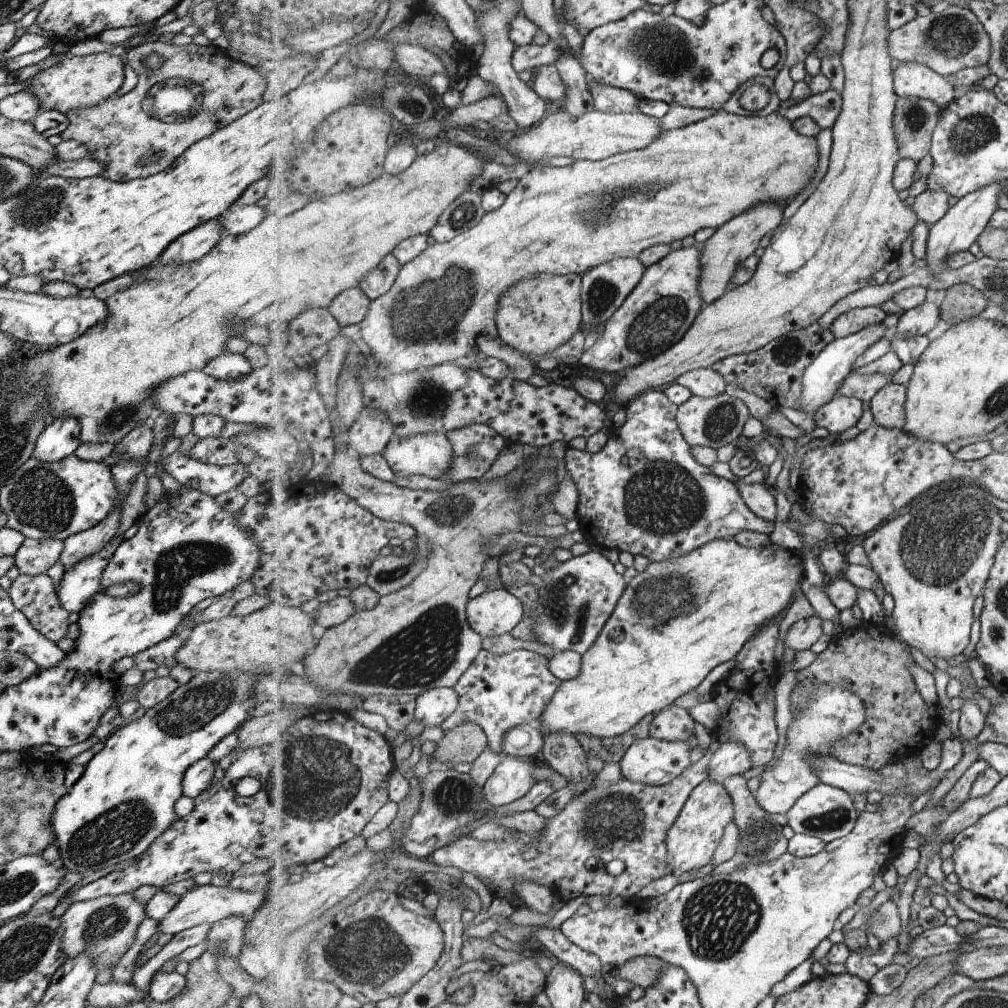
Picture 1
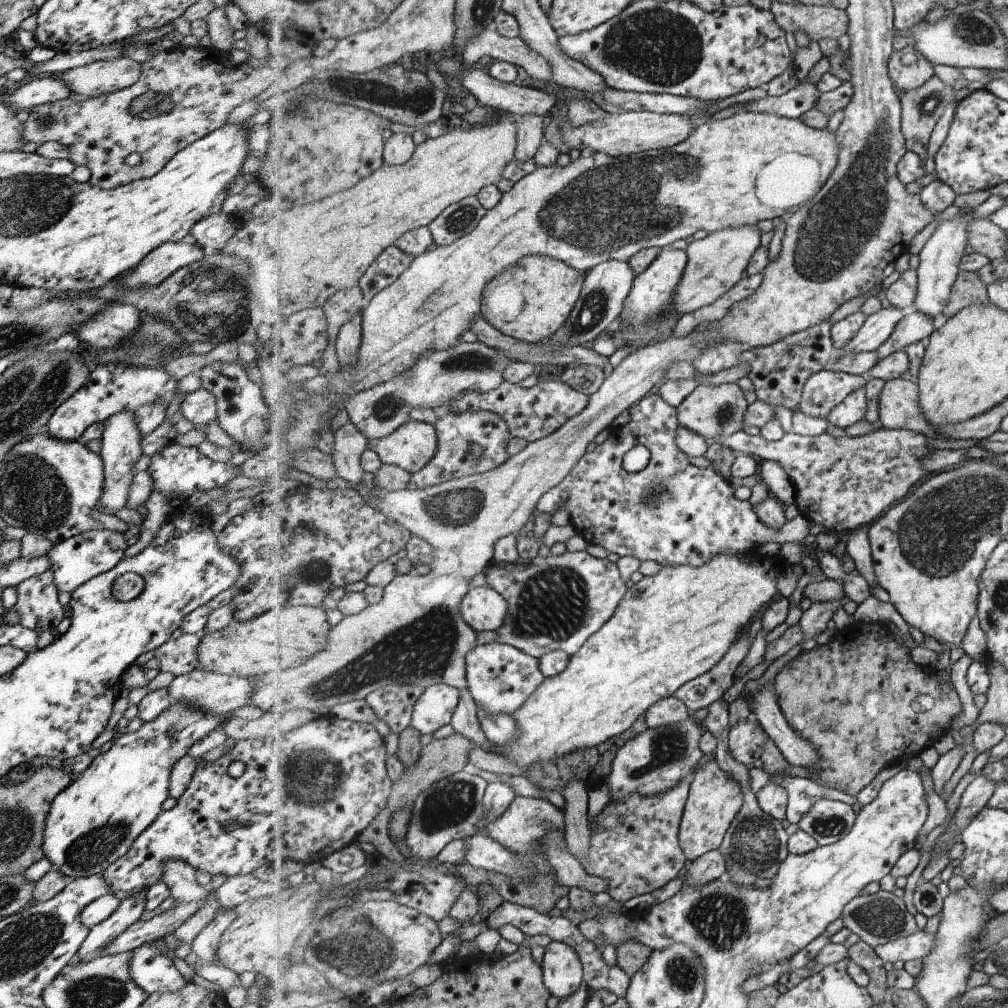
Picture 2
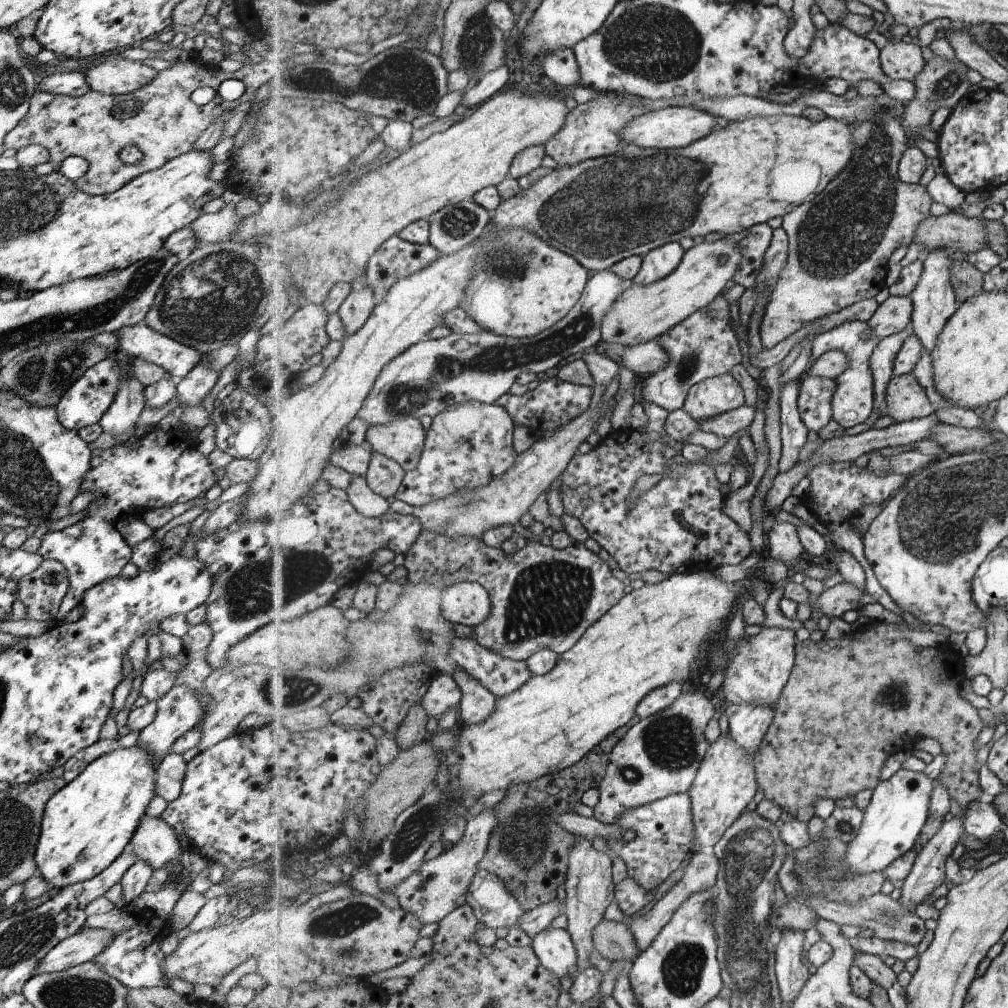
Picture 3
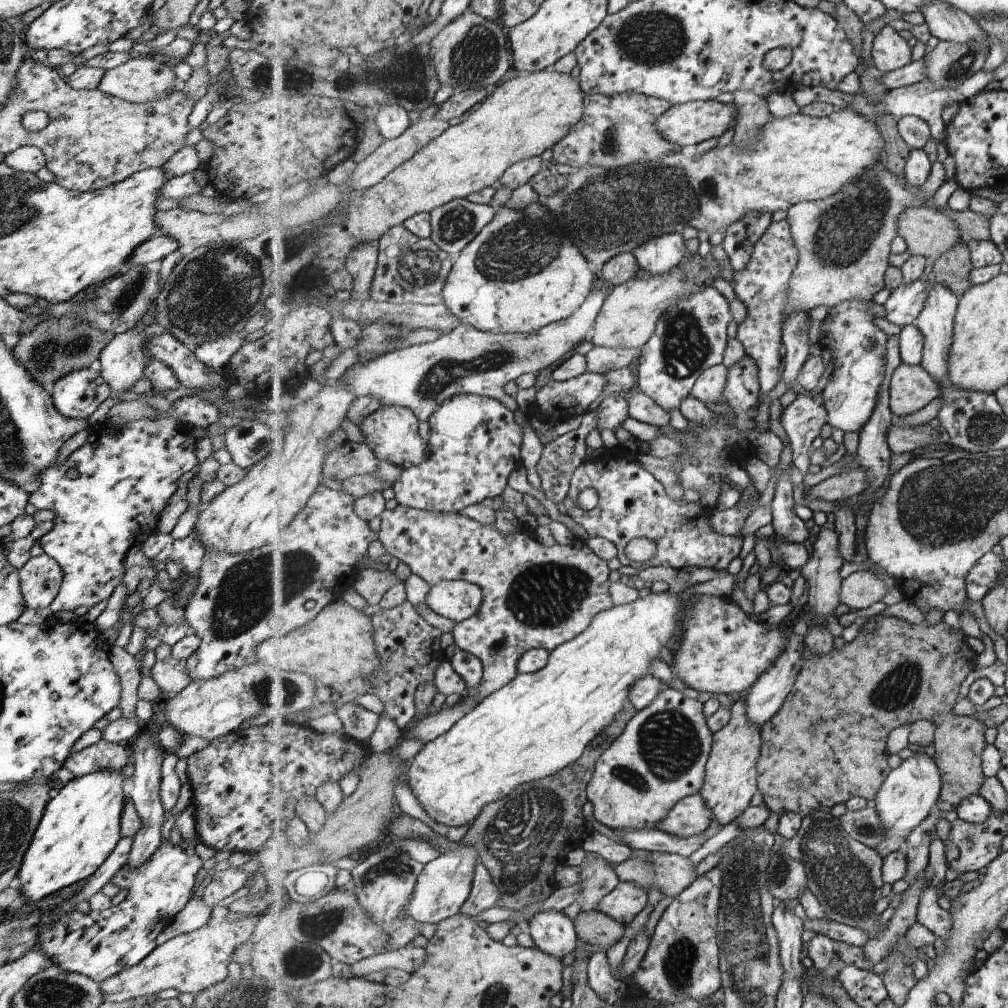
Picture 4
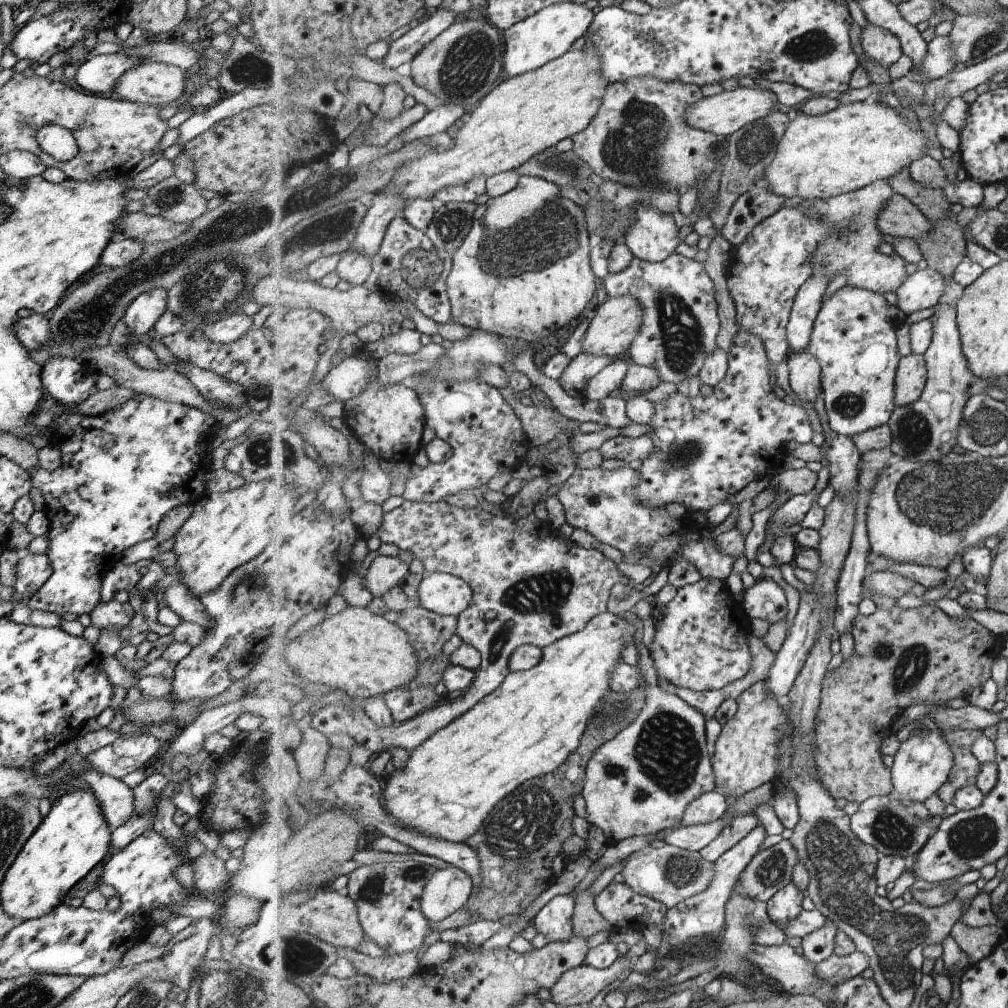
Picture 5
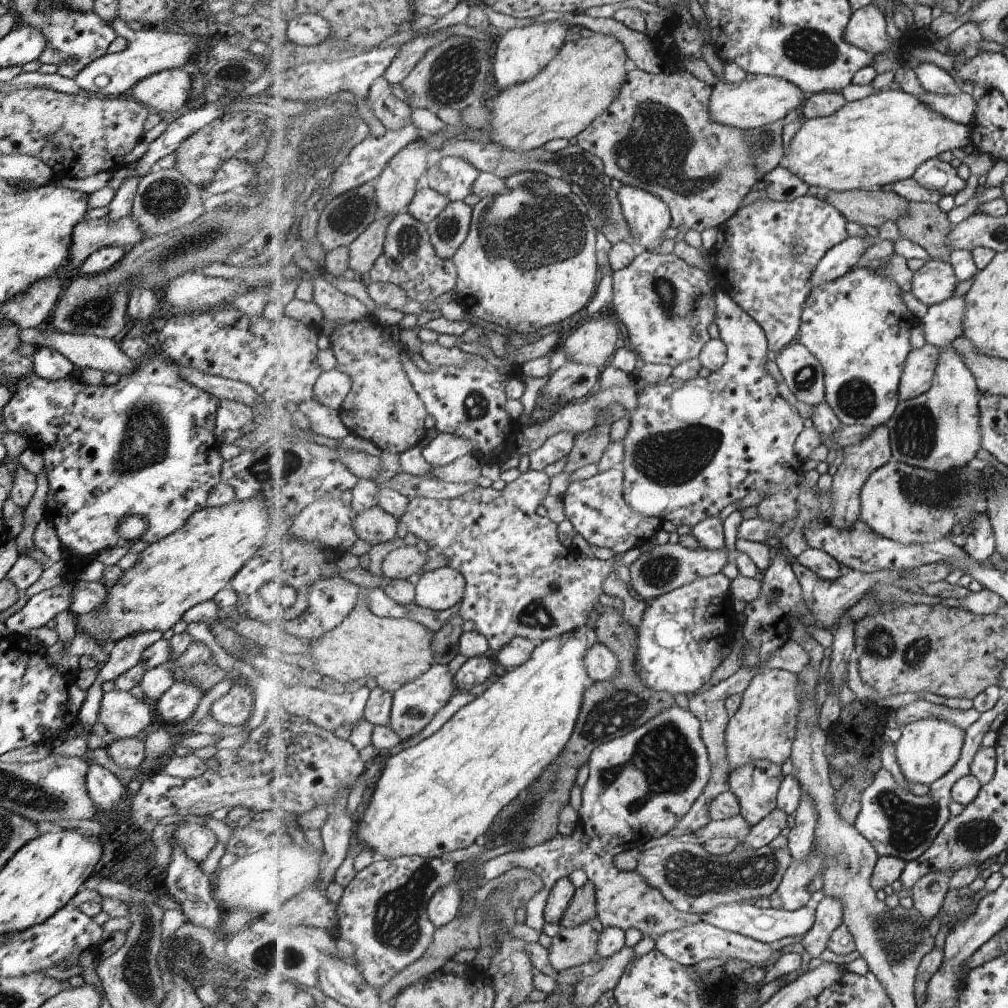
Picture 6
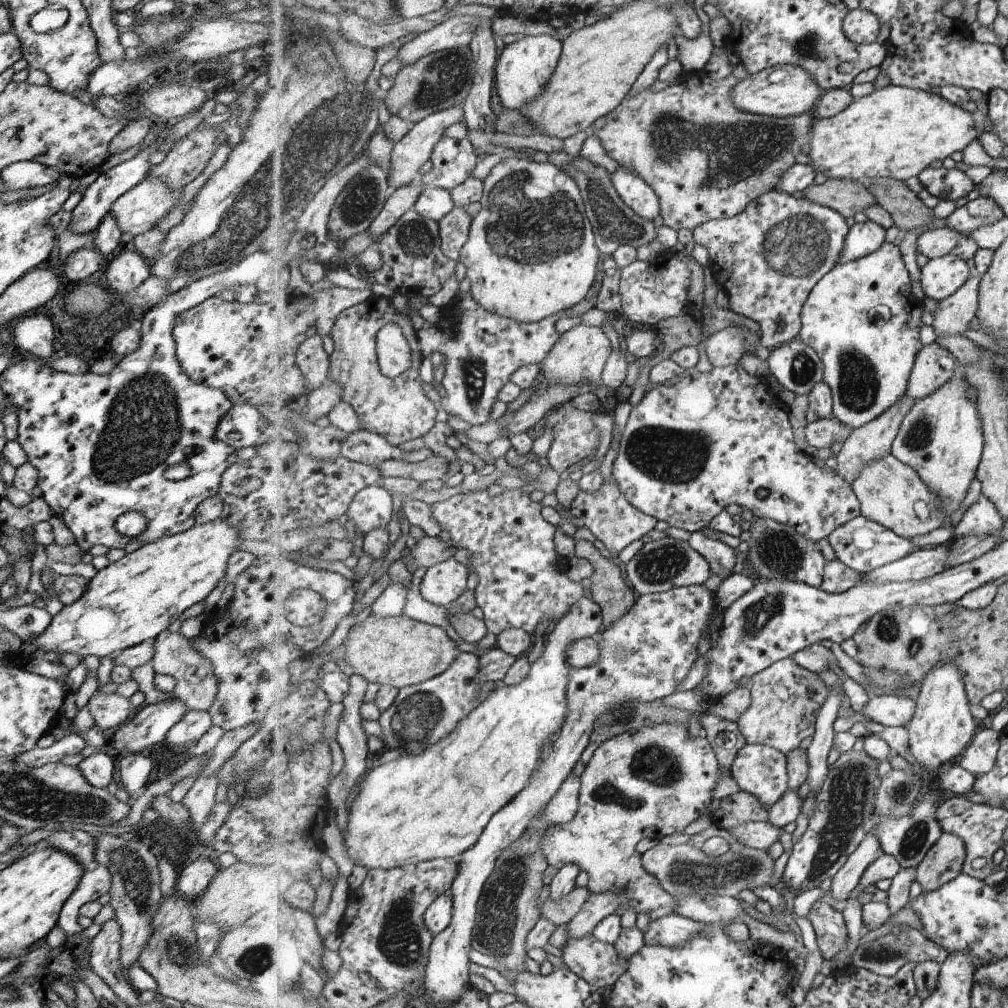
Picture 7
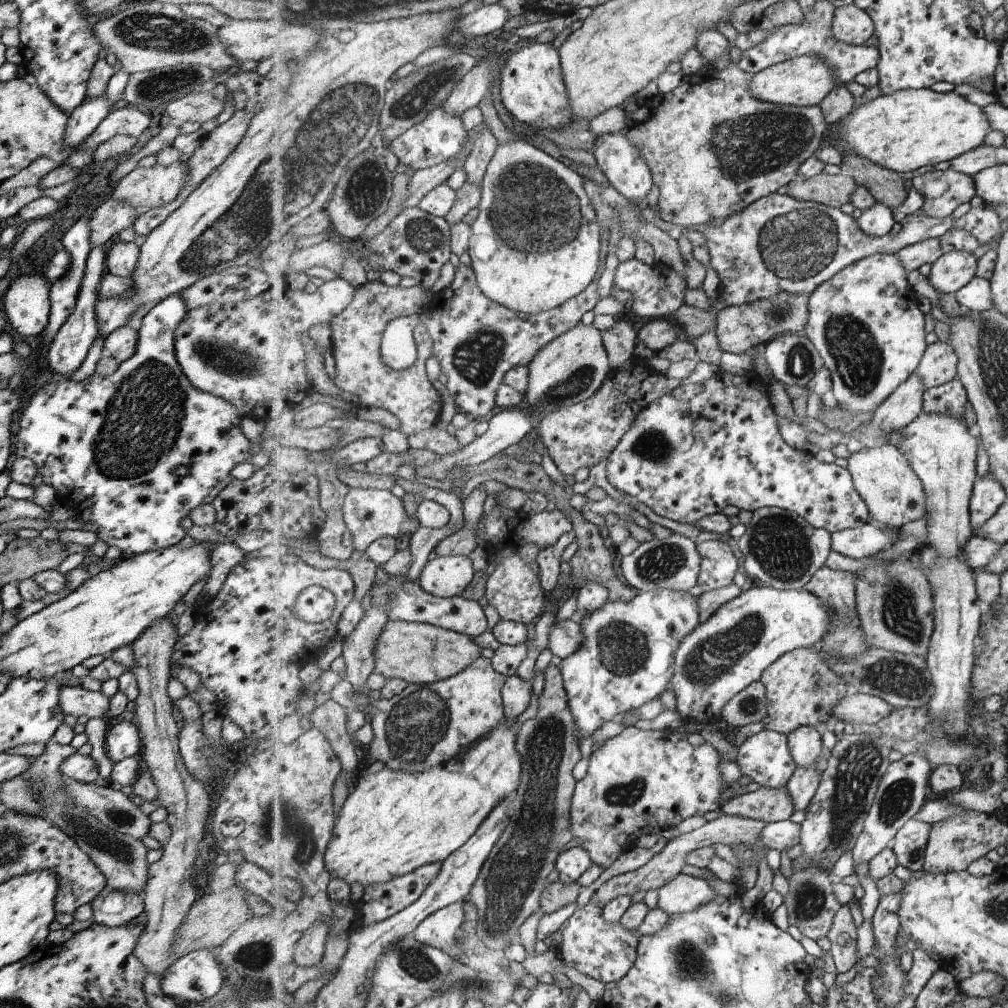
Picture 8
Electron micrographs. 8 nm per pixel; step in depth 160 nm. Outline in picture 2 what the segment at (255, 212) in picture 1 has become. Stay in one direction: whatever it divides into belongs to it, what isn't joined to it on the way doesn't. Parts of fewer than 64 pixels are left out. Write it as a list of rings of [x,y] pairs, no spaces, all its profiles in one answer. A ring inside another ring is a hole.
[[[218,213],[197,222],[188,234],[193,244],[197,242],[203,248],[203,255],[211,256],[240,228],[240,221],[232,214]]]

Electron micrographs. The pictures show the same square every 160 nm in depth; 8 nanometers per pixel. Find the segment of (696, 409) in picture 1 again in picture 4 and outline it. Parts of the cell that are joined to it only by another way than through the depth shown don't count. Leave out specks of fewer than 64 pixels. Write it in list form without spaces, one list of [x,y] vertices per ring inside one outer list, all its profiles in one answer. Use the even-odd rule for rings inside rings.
[[[719,364],[705,370],[700,377],[700,381],[696,383],[693,388],[692,396],[697,400],[701,400],[703,404],[706,403],[721,403],[725,398],[725,390],[728,389],[729,372],[725,364]]]

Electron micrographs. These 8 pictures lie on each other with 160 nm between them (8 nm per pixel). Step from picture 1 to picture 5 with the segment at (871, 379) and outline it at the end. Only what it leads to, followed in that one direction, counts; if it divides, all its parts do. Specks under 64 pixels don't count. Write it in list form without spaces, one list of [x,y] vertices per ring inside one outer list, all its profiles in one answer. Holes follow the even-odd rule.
[[[737,320],[738,331],[737,334],[733,337],[733,342],[731,343],[731,348],[728,350],[729,364],[728,364],[728,373],[725,375],[725,378],[721,380],[720,383],[717,383],[712,387],[712,393],[710,395],[699,394],[691,398],[686,394],[676,390],[674,393],[667,395],[666,399],[661,402],[654,402],[655,405],[655,414],[651,419],[651,422],[647,424],[647,432],[645,434],[650,437],[650,440],[653,444],[650,453],[646,458],[644,458],[640,467],[636,469],[638,472],[638,487],[636,488],[636,494],[639,495],[640,503],[643,506],[649,507],[650,509],[663,509],[667,504],[682,504],[687,512],[687,516],[691,513],[703,512],[707,513],[718,504],[726,503],[733,498],[733,494],[741,492],[743,488],[747,488],[751,482],[754,480],[759,480],[759,478],[773,478],[775,475],[778,475],[782,470],[786,468],[786,463],[789,458],[789,450],[787,448],[788,444],[793,441],[798,443],[805,444],[806,442],[811,442],[813,440],[813,428],[811,428],[811,422],[809,422],[809,416],[805,409],[801,406],[795,404],[787,404],[785,400],[779,398],[775,394],[775,390],[772,388],[772,372],[770,370],[770,358],[768,357],[768,350],[764,345],[763,339],[753,331],[744,329],[739,326]]]

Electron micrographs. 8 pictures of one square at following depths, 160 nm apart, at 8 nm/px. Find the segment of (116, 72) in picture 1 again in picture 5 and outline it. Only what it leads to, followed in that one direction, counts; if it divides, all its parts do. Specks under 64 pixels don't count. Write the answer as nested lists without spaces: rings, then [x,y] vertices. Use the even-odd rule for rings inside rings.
[[[143,60],[117,78],[111,95],[131,102],[164,107],[181,96],[185,75],[177,66]]]

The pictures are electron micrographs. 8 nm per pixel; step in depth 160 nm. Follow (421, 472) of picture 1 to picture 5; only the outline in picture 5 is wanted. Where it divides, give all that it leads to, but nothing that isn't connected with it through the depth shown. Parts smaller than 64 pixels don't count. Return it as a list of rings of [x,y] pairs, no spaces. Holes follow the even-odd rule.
[[[373,379],[368,382],[368,388],[360,394],[359,397],[352,398],[347,402],[346,408],[349,410],[347,414],[347,426],[353,428],[355,436],[361,440],[378,458],[387,461],[398,463],[412,464],[415,456],[421,450],[421,442],[423,442],[423,430],[425,430],[425,410],[419,398],[421,396],[408,388],[405,384],[398,383],[389,385],[381,384],[378,379]]]

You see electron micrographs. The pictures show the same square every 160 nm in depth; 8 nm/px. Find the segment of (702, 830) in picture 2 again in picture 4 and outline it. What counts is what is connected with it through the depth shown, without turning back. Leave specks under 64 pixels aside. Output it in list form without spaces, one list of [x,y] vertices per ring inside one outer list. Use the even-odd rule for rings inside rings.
[[[745,697],[734,699],[731,708],[731,722],[714,734],[712,752],[705,772],[705,785],[700,793],[713,812],[713,820],[721,828],[744,814],[753,796],[759,791],[757,766],[761,757],[761,728],[749,720]]]

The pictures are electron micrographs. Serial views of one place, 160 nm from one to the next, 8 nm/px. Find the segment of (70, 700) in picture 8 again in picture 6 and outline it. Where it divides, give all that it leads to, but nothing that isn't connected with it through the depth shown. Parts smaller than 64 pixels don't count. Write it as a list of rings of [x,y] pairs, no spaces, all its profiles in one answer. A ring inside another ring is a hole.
[[[113,690],[102,694],[97,721],[106,728],[109,739],[122,739],[145,730],[154,714],[152,702],[134,698],[129,691]]]

